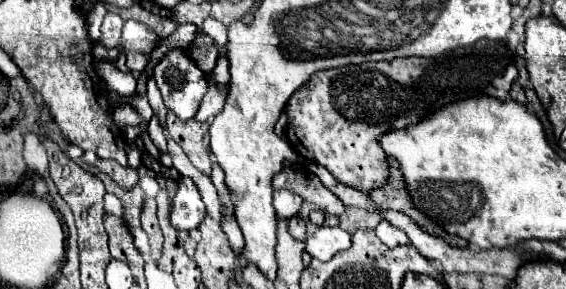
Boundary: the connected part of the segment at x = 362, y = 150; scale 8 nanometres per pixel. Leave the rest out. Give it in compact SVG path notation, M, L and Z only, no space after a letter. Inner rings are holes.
M480 40L474 46L454 50L440 58L394 58L390 62L364 62L358 66L344 66L334 70L316 72L300 90L296 90L288 104L288 128L286 136L290 146L304 158L326 166L326 170L342 184L368 192L378 188L386 180L386 154L378 146L378 136L388 130L404 128L420 122L438 106L452 104L472 96L494 96L506 100L512 82L518 78L514 54L504 40Z

